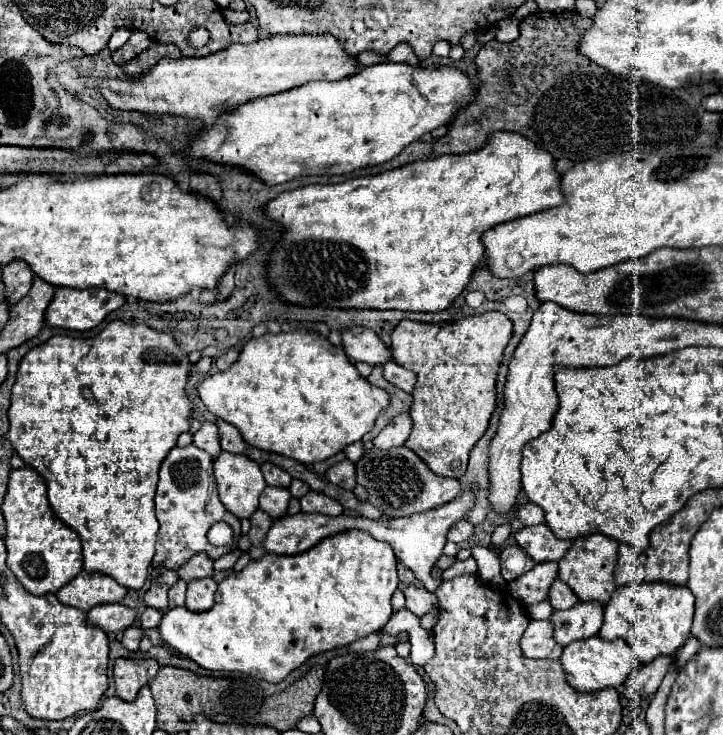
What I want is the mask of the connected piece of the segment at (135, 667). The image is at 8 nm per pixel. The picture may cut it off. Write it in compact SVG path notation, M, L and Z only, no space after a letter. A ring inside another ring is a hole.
M118 658L114 662L114 684L116 696L132 702L142 686L146 686L160 670L156 660L132 660L132 658Z

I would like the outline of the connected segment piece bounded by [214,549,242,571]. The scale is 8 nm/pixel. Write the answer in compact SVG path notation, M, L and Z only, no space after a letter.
M236 549L224 556L221 556L214 560L214 569L218 571L232 569L241 554L242 551L240 549Z

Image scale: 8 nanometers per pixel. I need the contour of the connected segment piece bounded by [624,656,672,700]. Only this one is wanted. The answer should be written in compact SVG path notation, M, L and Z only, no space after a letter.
M658 656L652 664L642 666L636 674L628 678L624 696L628 700L642 700L646 696L652 696L658 690L664 674L668 672L670 662L672 662L670 656Z

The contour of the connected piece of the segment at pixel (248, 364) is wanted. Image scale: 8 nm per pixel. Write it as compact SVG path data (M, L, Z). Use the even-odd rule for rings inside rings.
M304 330L252 338L244 344L238 362L234 362L226 372L216 372L202 380L198 394L216 418L238 428L244 442L258 450L294 458L302 464L326 460L360 440L390 402L384 390L374 388L358 374L342 348L332 346L326 338Z

